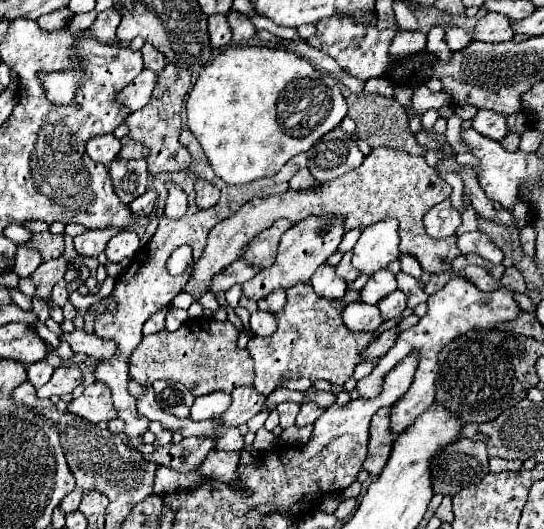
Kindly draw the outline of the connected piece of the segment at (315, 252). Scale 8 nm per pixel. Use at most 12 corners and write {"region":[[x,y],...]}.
{"region":[[302,219],[280,237],[276,261],[242,285],[258,301],[310,281],[338,249],[344,219]]}

